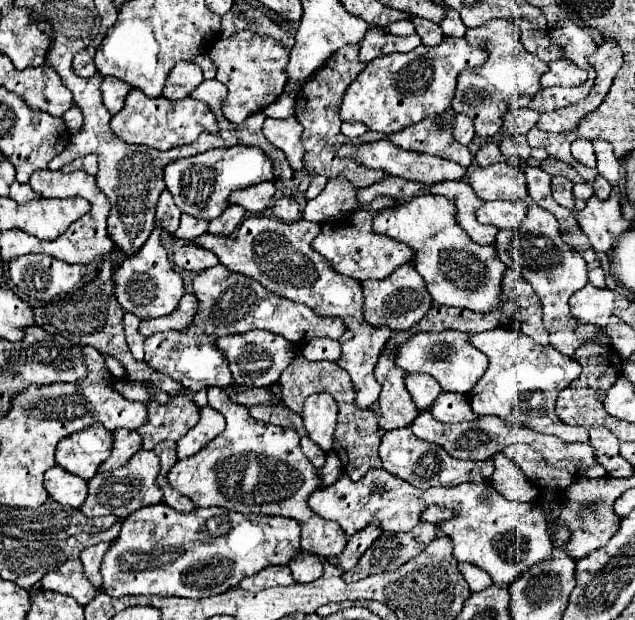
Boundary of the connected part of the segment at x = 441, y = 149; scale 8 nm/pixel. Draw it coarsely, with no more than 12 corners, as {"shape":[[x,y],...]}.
{"shape":[[454,109],[396,133],[364,133],[470,167],[472,153],[454,139]]}

